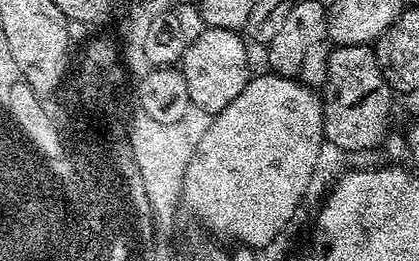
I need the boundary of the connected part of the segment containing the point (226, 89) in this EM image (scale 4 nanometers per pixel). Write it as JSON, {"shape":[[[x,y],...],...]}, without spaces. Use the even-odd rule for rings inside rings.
{"shape":[[[204,27],[201,32],[197,39],[193,38],[188,46],[185,47],[184,57],[180,60],[178,66],[184,74],[186,93],[190,93],[192,106],[215,113],[226,109],[226,105],[230,105],[230,101],[234,101],[234,97],[238,97],[238,93],[242,93],[242,89],[246,89],[250,78],[248,51],[244,48],[245,40],[243,38],[240,40],[241,36],[237,32],[218,29],[217,27]]]}

